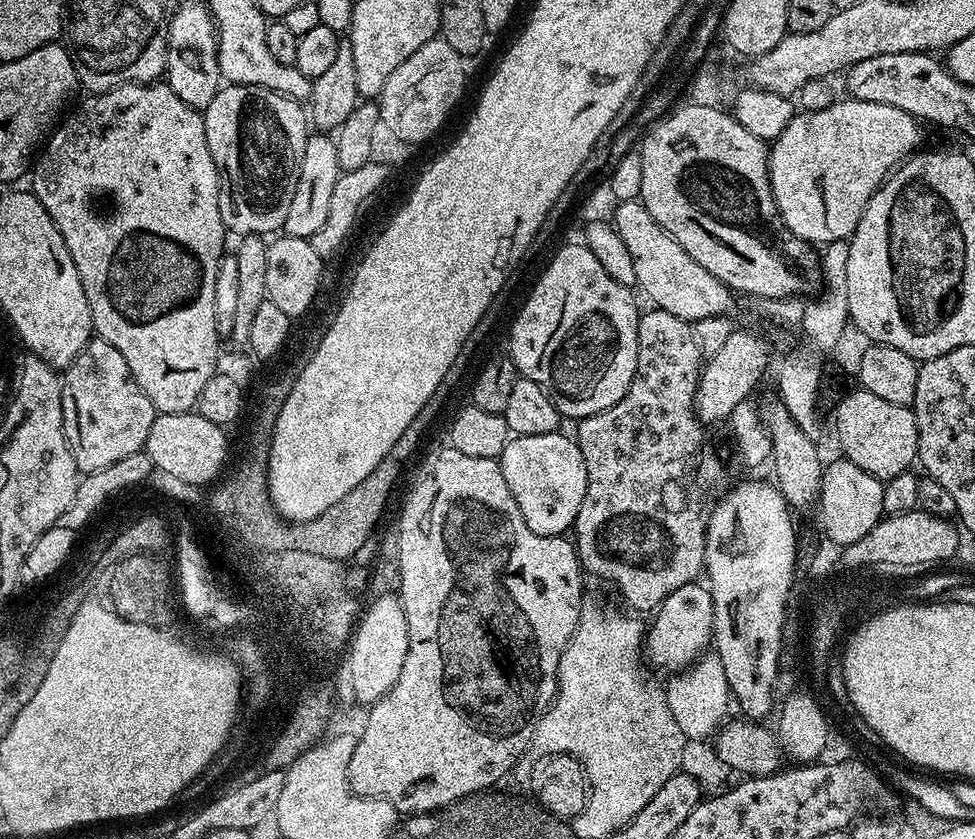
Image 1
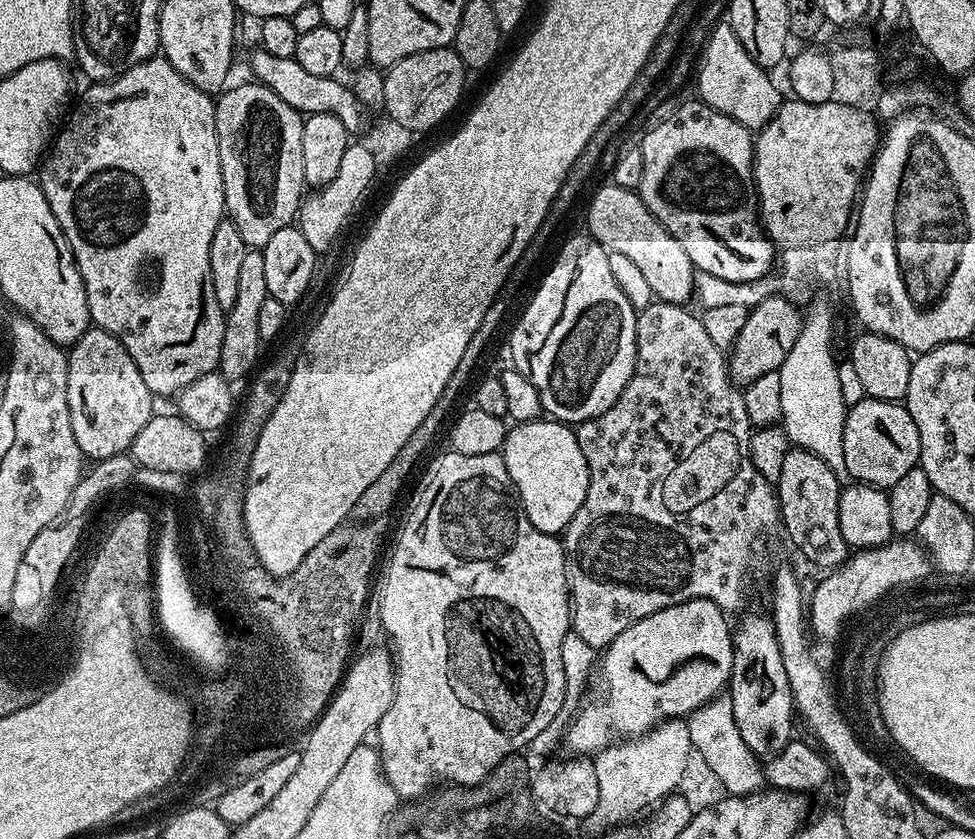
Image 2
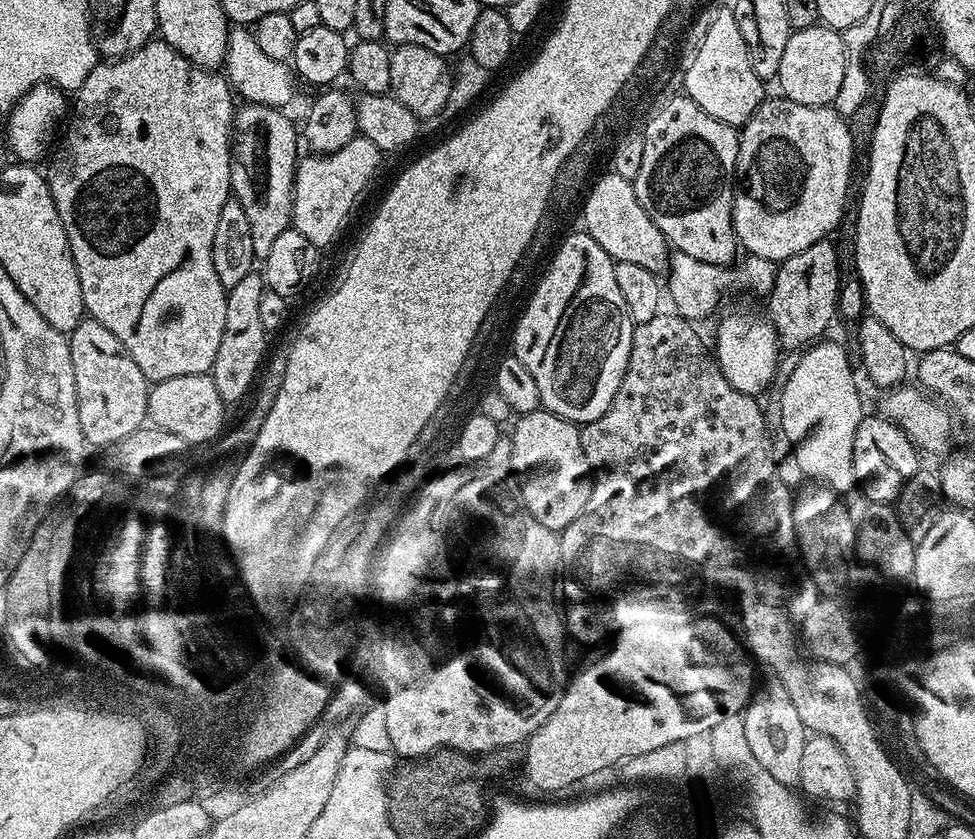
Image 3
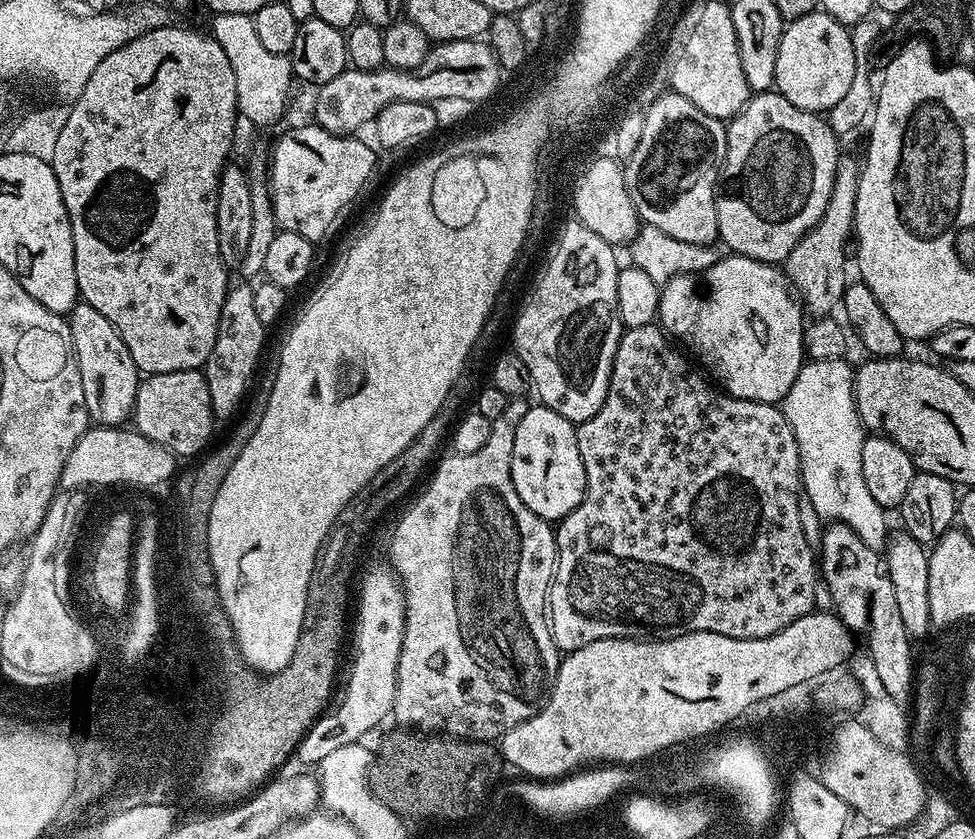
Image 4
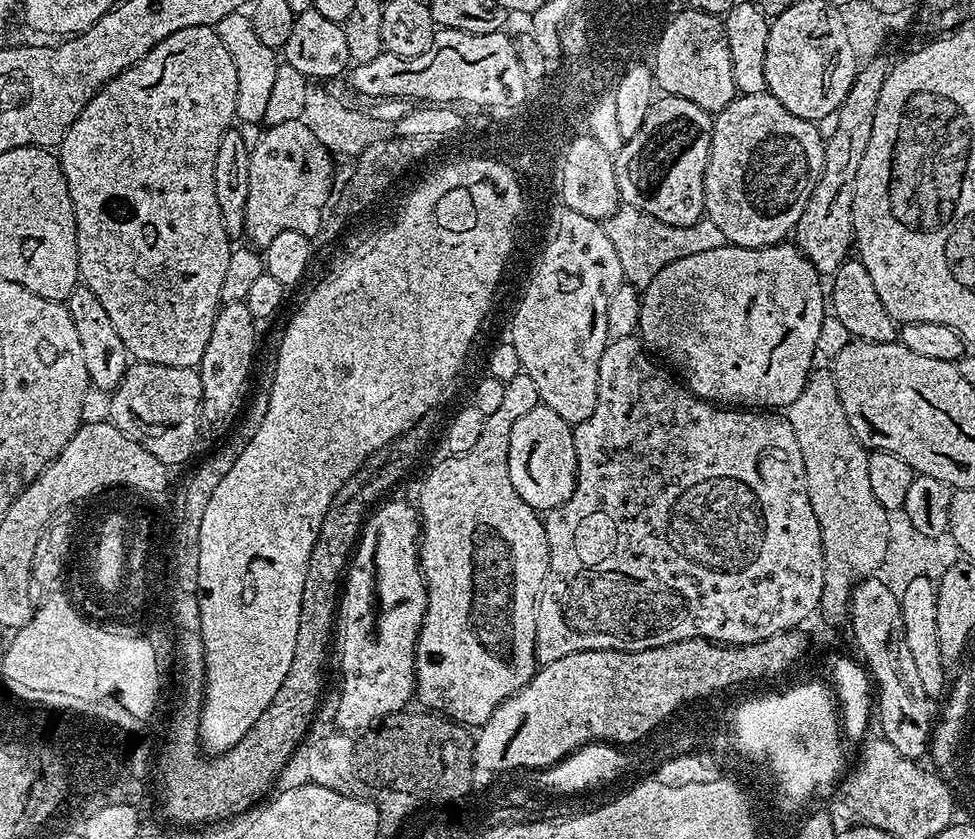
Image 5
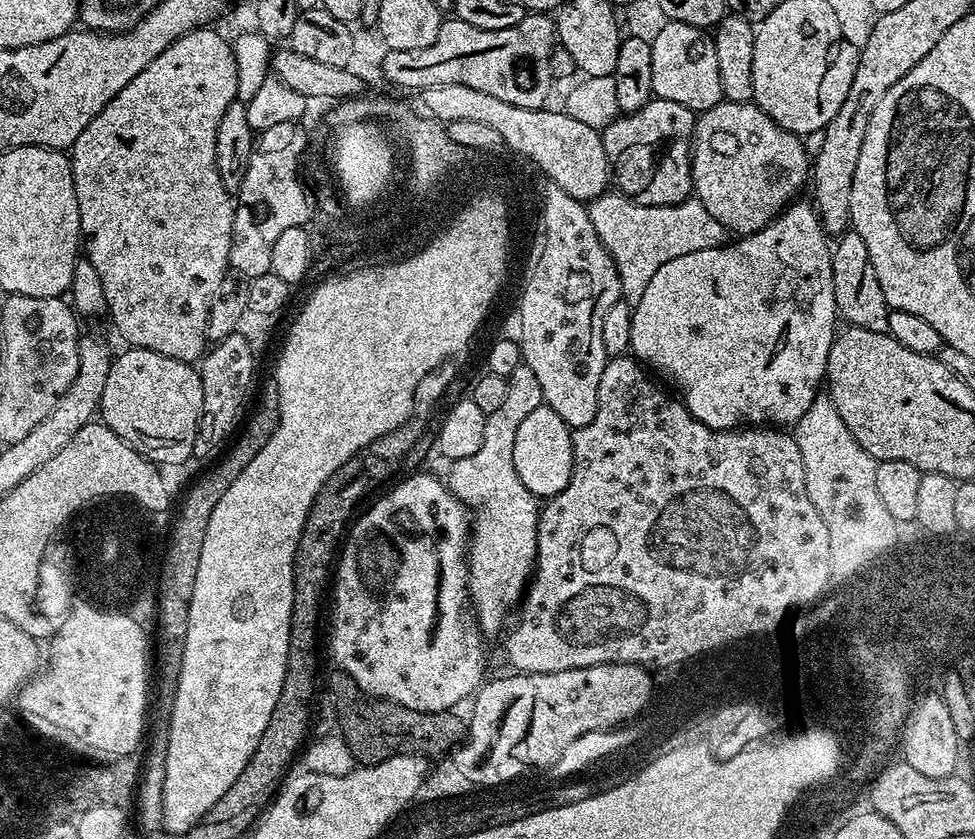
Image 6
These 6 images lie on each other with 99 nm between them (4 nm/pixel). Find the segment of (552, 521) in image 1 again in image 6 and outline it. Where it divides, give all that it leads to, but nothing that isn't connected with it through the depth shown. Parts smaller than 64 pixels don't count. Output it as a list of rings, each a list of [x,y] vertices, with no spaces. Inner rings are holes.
[[[547,406],[533,410],[531,414],[526,414],[526,418],[522,418],[518,434],[514,434],[514,470],[518,470],[522,486],[526,486],[526,490],[530,490],[533,496],[554,497],[570,482],[572,433],[573,429]]]

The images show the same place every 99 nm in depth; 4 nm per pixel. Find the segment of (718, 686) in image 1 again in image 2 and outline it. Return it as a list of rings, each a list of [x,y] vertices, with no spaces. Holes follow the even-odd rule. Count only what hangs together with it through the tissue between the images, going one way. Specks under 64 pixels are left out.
[[[715,698],[703,704],[696,712],[687,717],[690,742],[695,755],[701,756],[721,779],[725,793],[729,796],[750,796],[765,787],[764,769],[761,757],[742,742],[738,726],[734,722],[732,701],[728,698]],[[724,699],[724,700],[722,700]]]

